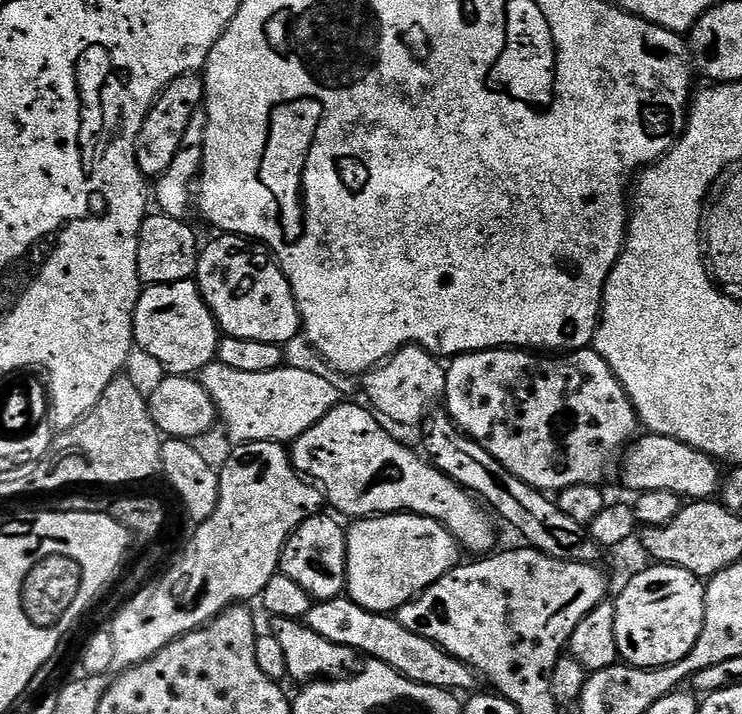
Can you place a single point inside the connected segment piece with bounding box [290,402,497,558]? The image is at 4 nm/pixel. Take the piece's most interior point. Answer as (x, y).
(363, 471)

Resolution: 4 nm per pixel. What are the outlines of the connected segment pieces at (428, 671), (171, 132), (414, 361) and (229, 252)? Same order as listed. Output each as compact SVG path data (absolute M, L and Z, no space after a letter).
M347 595L335 596L332 600L313 603L306 617L306 623L314 634L322 634L326 642L353 648L361 657L381 660L386 666L398 670L406 678L422 686L434 686L457 694L471 693L478 681L476 669L466 662L454 658L445 648L439 648L430 638L406 630L399 618L383 612L371 612L358 606Z
M196 74L174 78L174 82L161 90L146 114L142 130L136 139L138 170L145 178L159 178L168 169L170 162L174 162L184 141L186 126L190 126L190 118L194 118L194 114L201 111L204 103L204 81Z
M409 344L402 347L389 357L383 364L365 373L361 379L360 386L370 400L369 405L383 418L392 419L398 423L408 426L421 425L431 412L443 401L446 388L445 365L431 352L417 344Z
M220 234L217 237L217 240L203 245L200 261L196 263L194 279L221 333L224 336L250 338L254 342L270 342L281 346L290 343L295 336L301 335L300 311L292 293L292 287L271 251L265 245L250 240L246 236Z

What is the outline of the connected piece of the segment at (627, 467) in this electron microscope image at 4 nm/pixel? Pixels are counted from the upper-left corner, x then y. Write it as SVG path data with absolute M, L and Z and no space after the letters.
M655 434L641 435L623 453L623 464L624 484L632 494L666 490L670 494L678 494L685 501L695 502L713 499L722 488L721 465L717 460L702 450L686 446L686 442L678 442L674 438Z

